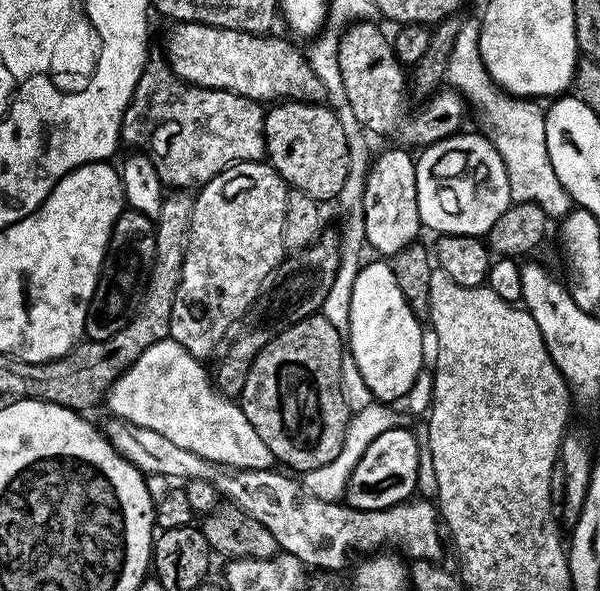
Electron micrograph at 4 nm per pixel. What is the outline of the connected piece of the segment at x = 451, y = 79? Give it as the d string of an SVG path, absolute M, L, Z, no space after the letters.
M465 19L458 37L454 42L454 49L450 54L450 63L447 68L445 78L447 85L451 89L457 90L462 98L479 115L478 122L481 134L488 138L496 151L502 156L503 163L506 164L507 180L510 181L511 198L514 204L537 203L550 220L563 219L572 209L572 201L562 184L558 181L558 176L551 167L549 152L546 147L546 128L543 107L533 99L517 98L516 95L505 94L502 89L493 81L486 72L484 61L480 52L480 21L479 19Z

